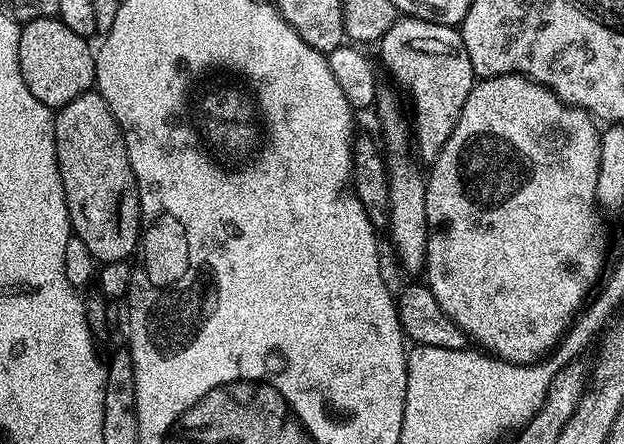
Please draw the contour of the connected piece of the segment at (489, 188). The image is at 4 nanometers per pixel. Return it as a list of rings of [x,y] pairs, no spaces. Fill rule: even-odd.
[[[496,75],[490,79],[474,82],[471,93],[467,97],[467,105],[463,105],[463,113],[459,113],[459,121],[451,137],[447,137],[447,145],[443,145],[437,158],[432,160],[430,167],[433,168],[427,171],[425,196],[427,197],[429,240],[424,278],[435,301],[443,305],[443,313],[447,313],[447,317],[451,317],[451,321],[455,321],[455,325],[460,327],[472,342],[474,339],[477,342],[474,344],[478,348],[484,349],[498,359],[506,359],[508,363],[528,365],[546,358],[564,339],[565,332],[572,327],[574,319],[586,306],[591,292],[602,278],[601,266],[605,263],[605,247],[597,240],[601,227],[597,224],[599,204],[596,197],[601,136],[596,125],[598,126],[594,116],[588,111],[564,103],[542,83],[528,79],[525,75]]]

